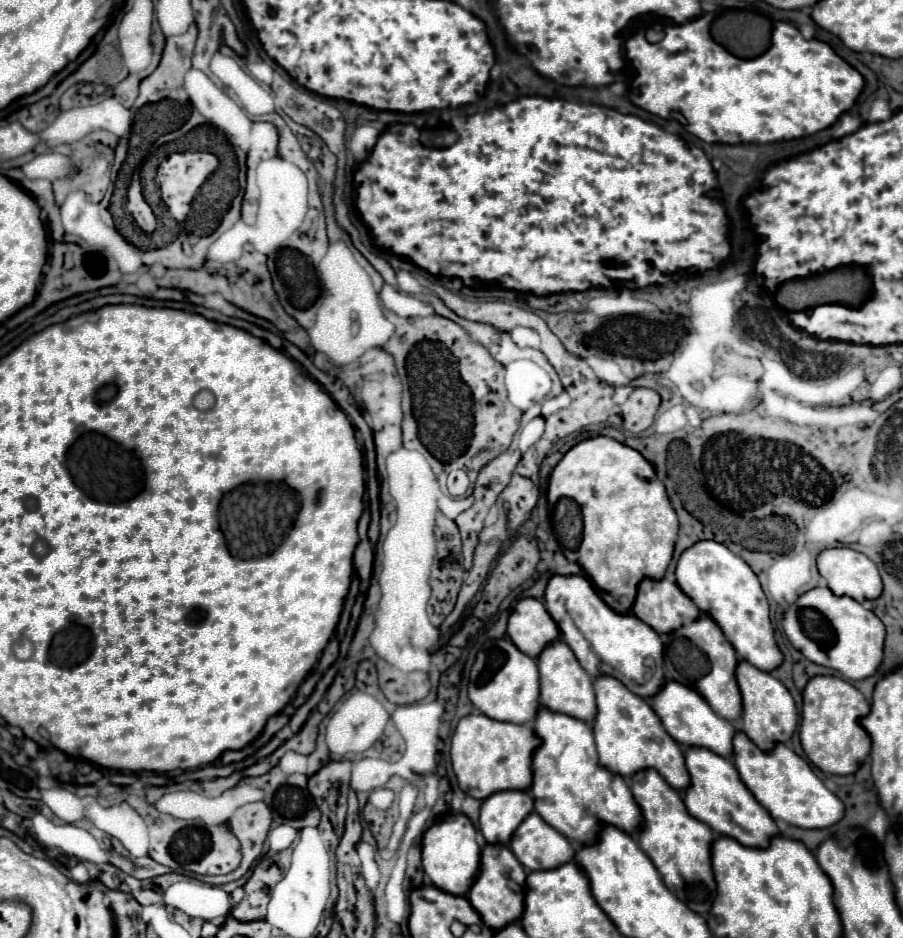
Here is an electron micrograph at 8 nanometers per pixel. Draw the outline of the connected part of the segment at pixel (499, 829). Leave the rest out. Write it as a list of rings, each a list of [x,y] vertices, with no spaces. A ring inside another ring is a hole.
[[[497,791],[481,803],[479,829],[487,843],[509,843],[511,833],[519,821],[533,811],[533,797],[529,791]]]

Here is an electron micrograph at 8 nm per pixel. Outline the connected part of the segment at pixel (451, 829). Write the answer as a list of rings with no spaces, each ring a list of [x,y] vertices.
[[[453,813],[453,817],[441,819],[433,823],[425,835],[423,835],[423,869],[429,875],[429,879],[435,883],[435,887],[465,895],[471,887],[471,881],[475,879],[475,869],[479,869],[479,845],[475,841],[475,827],[471,819],[463,813]]]

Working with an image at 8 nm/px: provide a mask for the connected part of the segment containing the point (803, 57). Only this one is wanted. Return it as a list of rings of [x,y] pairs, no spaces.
[[[701,15],[701,17],[697,17],[693,21],[687,21],[683,25],[667,27],[665,37],[659,43],[647,43],[645,28],[639,26],[634,30],[633,35],[625,41],[625,55],[631,61],[633,69],[637,71],[635,79],[631,81],[629,99],[637,107],[641,107],[641,109],[645,109],[653,115],[659,115],[663,119],[667,119],[677,109],[687,119],[689,131],[695,137],[699,137],[707,143],[727,143],[727,145],[735,145],[735,143],[773,143],[773,141],[787,141],[787,139],[799,139],[799,137],[805,137],[805,135],[813,135],[813,133],[833,125],[837,121],[837,117],[855,103],[857,95],[863,89],[863,77],[849,63],[845,63],[841,57],[837,57],[827,43],[821,43],[821,41],[815,41],[815,39],[805,41],[801,37],[801,33],[789,23],[787,25],[775,25],[775,33],[771,33],[771,49],[767,49],[767,53],[763,53],[763,57],[755,57],[755,61],[739,61],[739,57],[731,57],[731,53],[727,53],[725,49],[719,49],[719,45],[715,41],[711,41],[711,37],[707,37],[707,15]]]

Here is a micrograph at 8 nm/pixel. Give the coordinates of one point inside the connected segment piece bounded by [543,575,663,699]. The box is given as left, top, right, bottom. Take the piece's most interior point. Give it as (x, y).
(604, 641)

